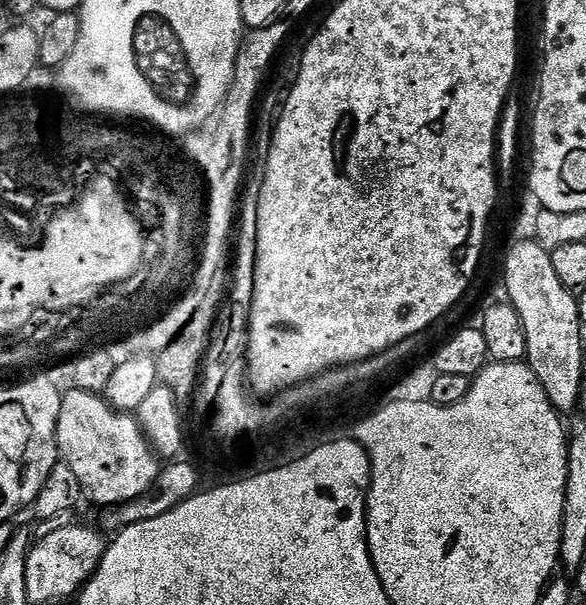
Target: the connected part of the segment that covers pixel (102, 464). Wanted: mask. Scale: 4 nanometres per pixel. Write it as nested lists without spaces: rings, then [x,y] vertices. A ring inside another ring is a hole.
[[[72,387],[63,394],[60,402],[60,415],[56,428],[56,444],[63,464],[78,475],[78,483],[82,483],[87,500],[96,505],[115,507],[125,505],[127,501],[136,501],[139,497],[146,497],[156,488],[162,472],[162,461],[153,452],[148,438],[137,418],[130,413],[122,413],[113,409],[107,400],[99,393],[87,393],[85,390]]]

